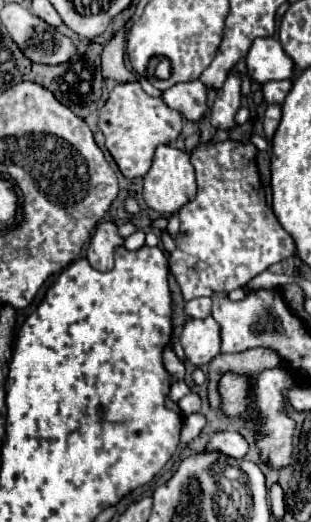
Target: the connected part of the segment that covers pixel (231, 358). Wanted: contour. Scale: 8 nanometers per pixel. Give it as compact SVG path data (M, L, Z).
M249 349L243 353L235 355L219 355L215 357L208 366L208 401L211 407L221 405L221 395L219 395L219 379L225 373L239 373L249 377L249 385L255 385L255 379L261 371L279 367L279 357L271 349Z

